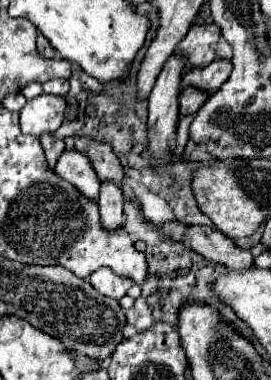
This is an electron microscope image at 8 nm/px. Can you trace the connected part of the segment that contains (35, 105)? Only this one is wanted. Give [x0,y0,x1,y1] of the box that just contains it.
[20,95,66,137]

